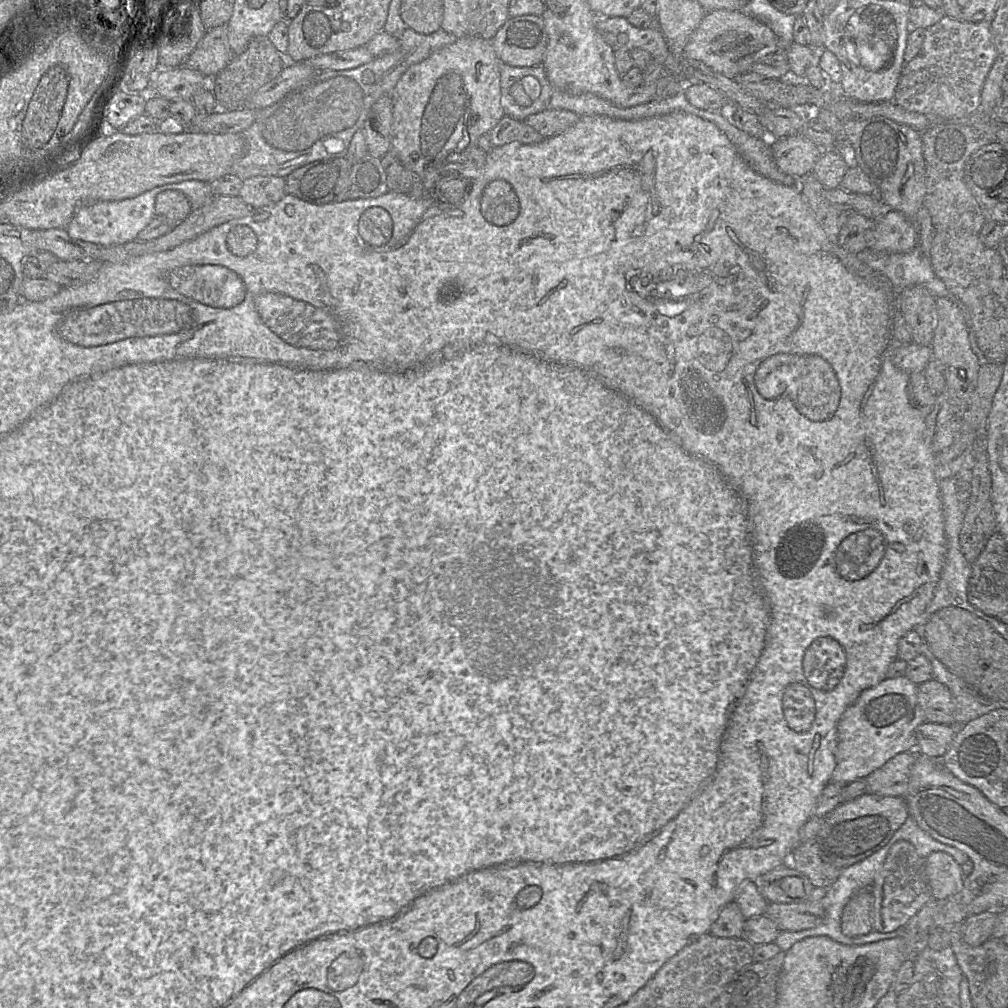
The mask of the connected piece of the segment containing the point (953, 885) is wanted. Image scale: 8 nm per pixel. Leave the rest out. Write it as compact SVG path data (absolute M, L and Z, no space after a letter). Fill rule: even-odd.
M942 851L931 853L925 861L925 875L932 899L946 900L962 889L961 865Z

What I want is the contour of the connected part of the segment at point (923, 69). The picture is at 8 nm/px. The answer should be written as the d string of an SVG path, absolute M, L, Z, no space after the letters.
M943 16L936 24L925 29L925 37L919 54L911 61L904 64L895 89L893 102L907 111L920 113L934 120L949 121L964 119L979 110L982 88L995 59L996 49L993 43L989 23L970 23L963 20L955 20L949 16Z

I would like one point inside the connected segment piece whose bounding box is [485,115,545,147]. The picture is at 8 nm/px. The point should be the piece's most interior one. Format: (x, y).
(508, 130)

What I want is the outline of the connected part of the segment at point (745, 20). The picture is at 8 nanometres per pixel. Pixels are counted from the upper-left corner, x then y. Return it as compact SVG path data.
M714 10L705 13L698 27L689 37L683 55L699 60L713 71L734 79L748 72L751 66L766 55L779 50L779 40L767 24L741 11Z

